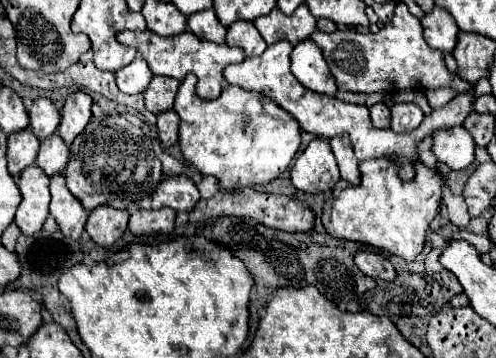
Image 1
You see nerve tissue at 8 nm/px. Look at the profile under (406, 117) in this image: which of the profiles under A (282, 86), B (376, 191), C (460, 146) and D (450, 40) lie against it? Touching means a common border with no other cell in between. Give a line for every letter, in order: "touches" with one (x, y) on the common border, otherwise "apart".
A: touches (409, 130)
B: apart
C: apart
D: apart

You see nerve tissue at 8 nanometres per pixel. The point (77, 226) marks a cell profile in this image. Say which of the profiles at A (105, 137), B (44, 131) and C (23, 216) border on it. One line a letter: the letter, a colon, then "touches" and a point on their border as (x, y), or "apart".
A: touches (72, 194)
B: apart
C: touches (50, 196)

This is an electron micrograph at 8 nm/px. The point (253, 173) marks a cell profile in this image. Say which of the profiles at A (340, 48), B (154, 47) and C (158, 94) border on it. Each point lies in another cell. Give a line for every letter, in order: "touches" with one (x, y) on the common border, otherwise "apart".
A: apart
B: touches (196, 88)
C: touches (175, 96)

